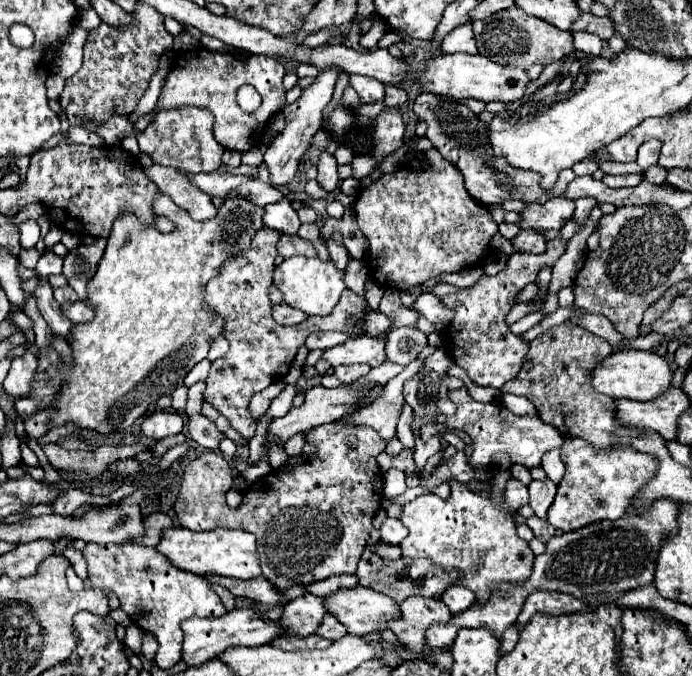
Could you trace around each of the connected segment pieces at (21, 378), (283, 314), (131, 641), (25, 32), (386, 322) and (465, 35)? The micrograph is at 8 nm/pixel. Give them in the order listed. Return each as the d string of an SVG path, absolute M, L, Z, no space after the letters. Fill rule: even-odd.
M27 350L23 356L13 358L9 374L3 382L5 392L15 398L27 396L31 392L31 380L35 376L35 368L37 368L37 356L33 350Z
M273 304L273 318L275 318L275 322L279 322L279 324L291 326L291 324L303 322L307 316L305 316L301 310L295 310L295 308L287 306L287 304Z
M135 624L129 625L126 629L126 637L125 637L125 645L128 646L132 651L134 651L136 654L140 654L141 646L142 646L142 637L143 631L141 629L135 629L139 628L138 626L135 626Z
M13 24L11 26L11 42L13 44L17 44L17 46L31 46L33 40L27 38L27 36L31 36L29 28L21 28L21 24Z
M369 310L365 320L367 320L367 336L379 336L391 326L391 320L379 310Z
M461 24L455 30L451 30L443 38L443 52L453 54L453 52L467 52L467 54L477 54L475 46L475 36L471 30L471 24Z

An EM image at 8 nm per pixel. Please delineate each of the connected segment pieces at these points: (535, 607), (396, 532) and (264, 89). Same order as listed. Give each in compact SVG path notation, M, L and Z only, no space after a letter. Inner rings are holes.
M533 592L523 604L523 610L517 618L517 628L523 630L523 626L531 620L535 614L547 614L547 616L557 616L557 614L575 614L585 610L585 602L581 604L577 598L571 598L567 594L559 592Z
M385 518L383 526L381 526L381 540L387 544L401 544L403 538L407 538L407 528L403 526L401 520L393 520L393 518Z
M195 48L175 58L167 84L159 96L159 106L161 110L169 110L175 106L189 104L211 110L215 114L215 140L227 150L247 152L261 142L263 128L269 122L269 118L281 112L287 104L283 76L285 76L283 64L277 62L275 58L263 58L263 54L261 56L253 54L249 60L239 60L229 52L211 52L205 48ZM243 84L251 84L261 94L263 100L261 106L251 114L243 112L235 100L237 90Z

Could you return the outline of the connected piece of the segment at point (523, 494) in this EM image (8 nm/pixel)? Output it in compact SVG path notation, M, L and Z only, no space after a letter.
M511 478L511 480L507 482L507 488L505 488L505 500L507 500L507 504L509 504L513 510L519 510L523 504L529 504L527 486L521 484L519 480Z

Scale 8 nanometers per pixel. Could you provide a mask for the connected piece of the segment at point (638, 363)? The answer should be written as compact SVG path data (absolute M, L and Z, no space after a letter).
M617 350L607 356L603 362L595 366L591 372L591 384L597 392L607 394L611 398L631 398L631 400L651 400L657 394L665 392L671 386L673 370L667 360L655 352L641 352L641 350Z

